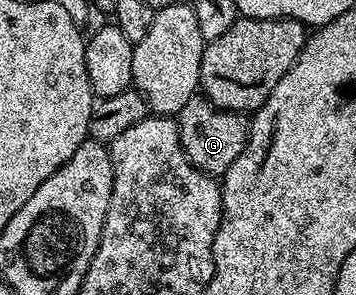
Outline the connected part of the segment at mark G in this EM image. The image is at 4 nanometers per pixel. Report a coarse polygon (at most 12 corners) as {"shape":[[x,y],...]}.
{"shape":[[195,93],[176,116],[190,164],[221,177],[244,153],[245,114]]}

